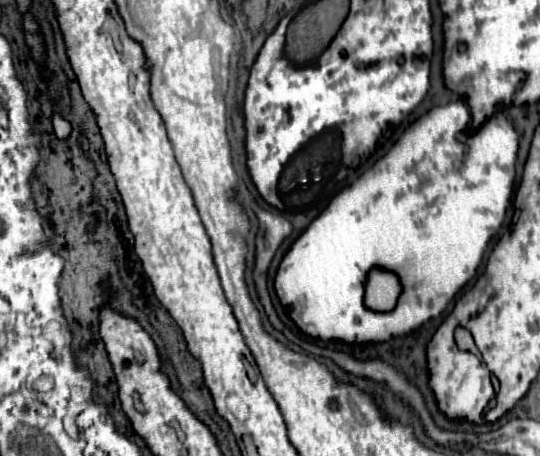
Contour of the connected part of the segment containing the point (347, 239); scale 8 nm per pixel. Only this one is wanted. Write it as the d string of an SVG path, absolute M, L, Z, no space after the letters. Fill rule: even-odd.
M455 100L449 102L445 106L435 106L431 108L423 118L419 118L415 124L411 124L401 138L393 144L393 148L381 158L377 160L367 172L363 172L355 184L351 184L349 188L345 188L343 192L339 192L329 206L307 226L307 230L295 240L295 244L291 246L291 250L285 254L285 258L279 264L277 276L275 276L275 292L279 296L279 302L283 304L283 308L289 312L289 316L293 318L293 322L307 332L313 338L321 338L321 340L343 340L349 344L357 344L357 342L385 342L393 336L403 336L415 328L419 328L423 322L437 318L445 306L451 302L451 298L475 276L477 266L483 258L483 252L487 248L487 244L491 242L493 234L499 230L499 226L505 220L507 208L511 204L513 198L513 182L515 182L515 162L517 162L517 150L519 150L519 134L513 126L513 122L509 120L509 114L501 108L499 112L495 112L493 118L487 120L487 138L483 136L483 132L471 132L471 138L467 136L467 128L471 122L471 112L465 100ZM371 268L381 268L381 270L389 270L399 278L401 284L401 294L397 300L397 306L391 312L373 312L369 308L363 306L363 292L365 292L365 280Z

